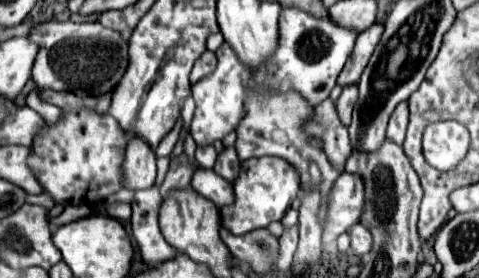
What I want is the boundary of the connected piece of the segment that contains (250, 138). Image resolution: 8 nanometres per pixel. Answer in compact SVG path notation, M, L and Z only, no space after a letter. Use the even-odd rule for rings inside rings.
M296 92L292 94L248 94L248 114L246 118L240 122L238 130L236 130L236 152L238 158L242 162L250 160L250 158L258 158L258 156L278 156L288 160L290 164L294 164L296 168L300 168L302 174L302 188L306 188L310 176L308 176L308 164L310 160L316 160L316 164L320 166L322 172L322 208L320 208L320 222L324 222L324 214L326 214L326 198L328 198L328 190L332 186L332 182L338 178L338 172L330 166L324 150L312 148L308 144L310 136L304 134L302 122L306 118L312 116L312 108L306 104L306 100L302 96L298 96Z

